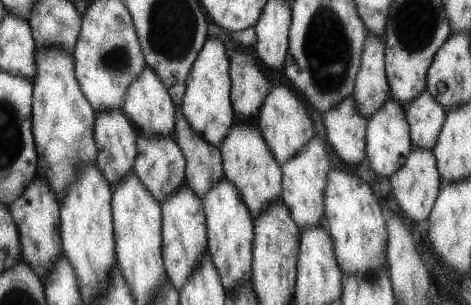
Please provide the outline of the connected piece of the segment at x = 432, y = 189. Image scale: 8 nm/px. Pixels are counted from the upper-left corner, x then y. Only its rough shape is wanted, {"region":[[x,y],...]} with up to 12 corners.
{"region":[[411,147],[389,177],[400,215],[426,219],[440,191],[432,151]]}

